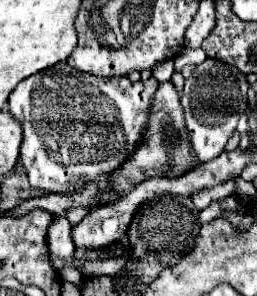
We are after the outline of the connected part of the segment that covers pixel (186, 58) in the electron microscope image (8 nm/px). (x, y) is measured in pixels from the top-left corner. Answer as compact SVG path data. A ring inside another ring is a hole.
M184 47L181 53L173 59L174 69L180 72L185 65L196 65L202 63L206 58L206 53L202 48L194 50Z

